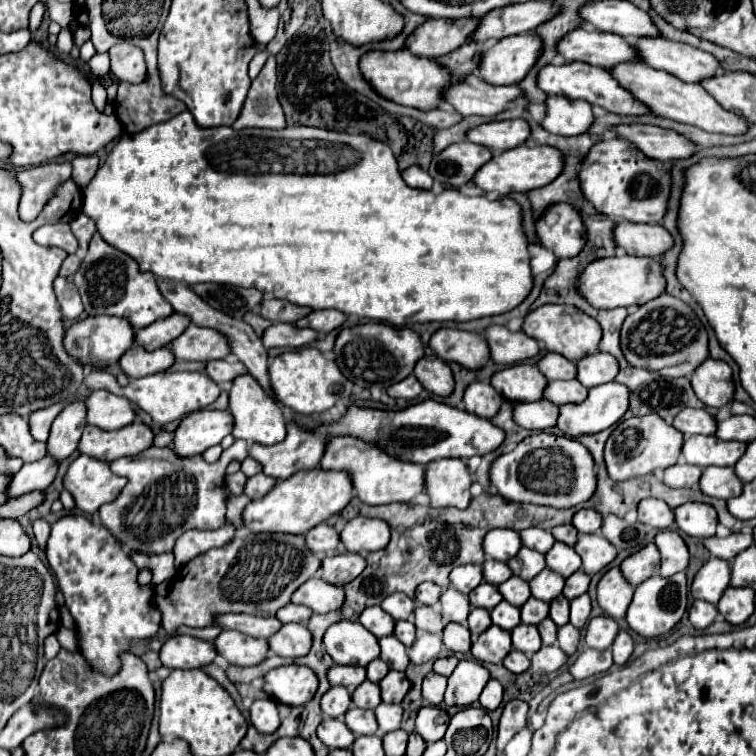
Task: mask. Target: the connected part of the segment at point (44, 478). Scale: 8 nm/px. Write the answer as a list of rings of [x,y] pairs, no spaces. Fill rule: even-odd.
[[[44,455],[44,459],[40,459],[40,461],[26,463],[14,475],[14,479],[8,487],[8,497],[24,495],[34,489],[46,489],[56,479],[56,473],[58,473],[58,461],[52,459],[50,455]]]

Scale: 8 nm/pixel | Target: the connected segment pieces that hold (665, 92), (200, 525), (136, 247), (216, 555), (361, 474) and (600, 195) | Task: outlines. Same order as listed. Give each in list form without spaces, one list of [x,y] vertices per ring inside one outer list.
[[[620,63],[614,71],[610,71],[622,87],[626,87],[636,99],[652,107],[652,111],[660,117],[668,117],[678,123],[700,127],[708,133],[724,133],[724,135],[744,135],[750,127],[750,121],[740,117],[734,111],[726,111],[702,85],[698,83],[684,83],[678,77],[654,69],[646,63]]]
[[[238,439],[216,463],[206,463],[202,455],[180,459],[170,447],[150,447],[134,457],[122,457],[110,463],[116,475],[128,477],[128,485],[116,501],[100,507],[104,527],[128,545],[132,551],[166,553],[172,551],[176,539],[188,529],[216,529],[226,521],[224,503],[224,471],[230,461],[246,457],[246,441]]]
[[[184,111],[136,135],[122,135],[104,165],[98,169],[92,183],[84,189],[82,213],[94,219],[98,233],[108,245],[116,247],[118,251],[126,251],[126,255],[138,263],[140,271],[148,271],[160,279],[174,279],[188,285],[232,283],[238,287],[256,287],[262,293],[274,295],[278,299],[288,299],[296,305],[306,305],[312,309],[338,309],[346,315],[352,313],[358,317],[382,319],[396,327],[430,321],[472,321],[480,317],[500,315],[518,307],[534,287],[528,237],[522,229],[522,207],[514,199],[502,197],[490,201],[486,195],[464,195],[458,189],[444,189],[440,195],[434,195],[432,191],[412,189],[396,171],[396,159],[388,145],[366,135],[348,135],[318,127],[284,127],[278,131],[234,131],[232,127],[200,129],[192,113]]]
[[[240,527],[234,541],[220,549],[208,549],[206,553],[194,557],[182,565],[172,579],[170,595],[166,599],[156,597],[156,607],[162,611],[162,627],[176,635],[180,625],[188,627],[208,627],[212,619],[222,613],[248,613],[248,615],[276,615],[276,611],[290,603],[296,587],[314,577],[320,569],[320,557],[314,551],[308,551],[304,535],[272,535],[272,533],[252,533],[246,527]]]
[[[330,435],[326,451],[322,455],[324,469],[346,469],[352,475],[354,491],[360,501],[368,505],[386,505],[394,501],[412,501],[424,491],[424,471],[426,467],[396,459],[384,453],[374,443],[362,443],[362,439],[352,439],[352,435]]]
[[[618,137],[618,139],[600,141],[590,149],[588,157],[580,165],[580,183],[582,183],[584,195],[592,201],[592,205],[602,215],[608,215],[610,219],[616,219],[616,221],[626,219],[626,221],[634,221],[634,223],[662,223],[662,219],[668,211],[668,193],[670,193],[670,185],[672,185],[670,171],[672,171],[670,163],[654,161],[654,159],[646,157],[640,149],[634,151],[634,143]]]

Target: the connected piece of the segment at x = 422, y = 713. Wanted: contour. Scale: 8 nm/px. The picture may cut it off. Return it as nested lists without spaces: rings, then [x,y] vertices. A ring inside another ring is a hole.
[[[422,707],[416,717],[416,733],[420,733],[426,743],[440,741],[448,729],[450,715],[442,707]]]

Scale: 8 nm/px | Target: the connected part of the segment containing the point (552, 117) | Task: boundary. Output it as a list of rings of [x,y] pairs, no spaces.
[[[550,95],[546,105],[548,113],[542,119],[542,127],[548,133],[574,137],[584,135],[584,131],[588,131],[592,125],[594,113],[592,105],[588,105],[586,101],[574,101],[560,95]]]

